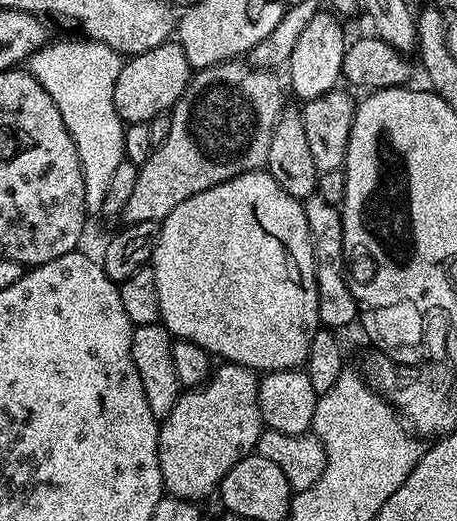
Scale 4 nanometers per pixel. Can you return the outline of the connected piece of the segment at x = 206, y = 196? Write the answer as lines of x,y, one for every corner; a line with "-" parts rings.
268,169
244,170
242,174
223,184
215,184
211,188
207,188
203,192
195,192
195,196
183,200
183,204
175,207
160,223
157,243
153,245
151,265
155,272
155,288
159,288
160,321
174,339
182,342
194,342
210,356
222,354
225,362
233,362
236,366
246,366
248,370
254,372
296,370
304,367
309,345
319,328
319,300
315,284
313,245
309,239
304,205
298,199
287,196
287,192
283,192
283,188
279,188
279,184
275,184

